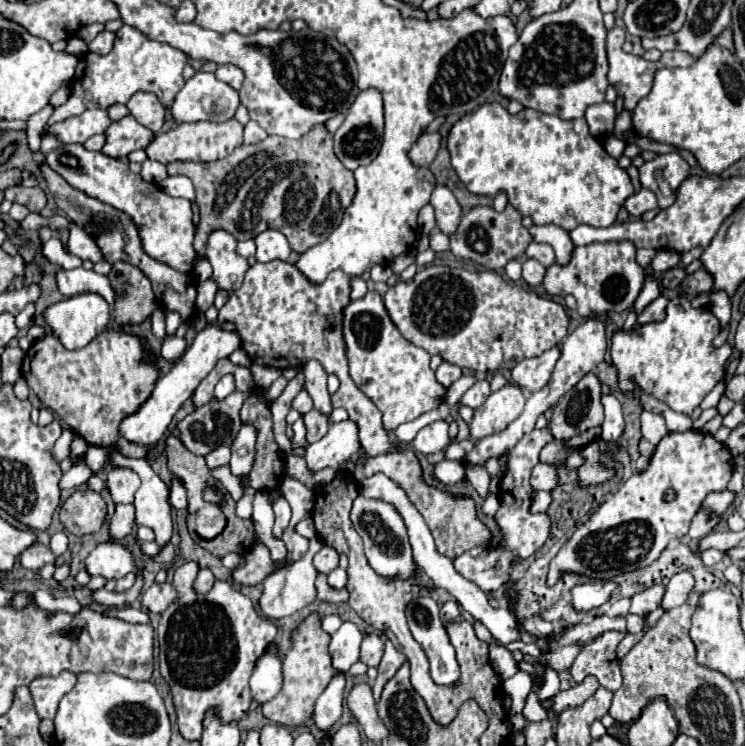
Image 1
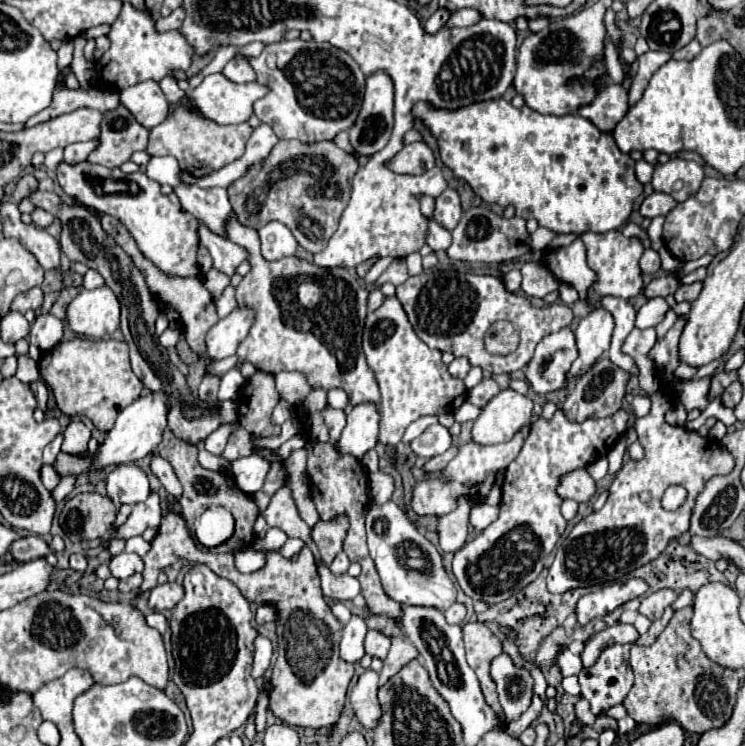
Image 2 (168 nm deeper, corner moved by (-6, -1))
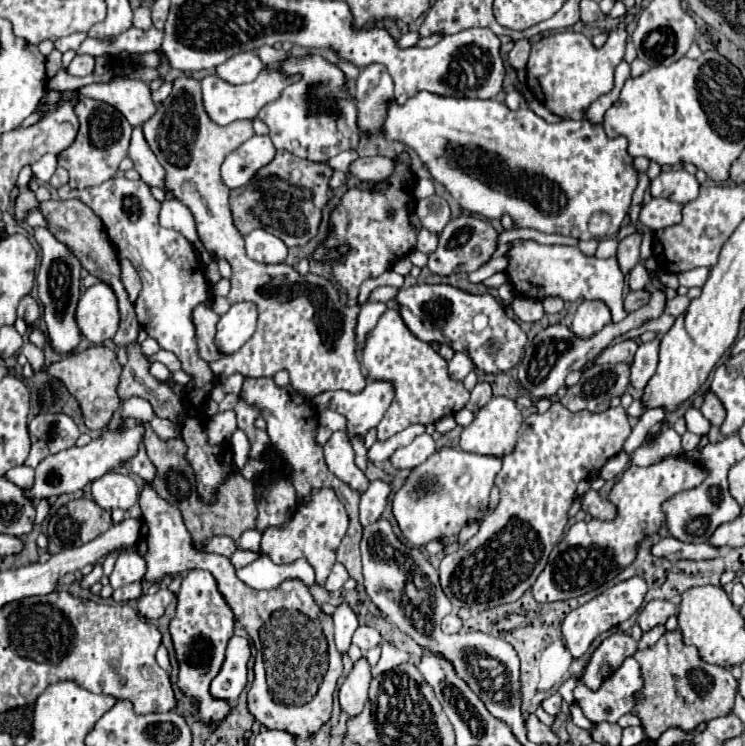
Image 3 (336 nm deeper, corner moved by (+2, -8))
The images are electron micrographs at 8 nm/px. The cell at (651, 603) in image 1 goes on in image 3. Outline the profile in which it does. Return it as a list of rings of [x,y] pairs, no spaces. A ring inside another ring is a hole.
[[[652,600],[652,602],[648,602],[642,610],[640,610],[640,614],[638,614],[638,624],[640,624],[640,628],[644,630],[644,632],[648,632],[648,630],[652,630],[654,626],[658,626],[658,624],[666,624],[666,620],[670,618],[670,616],[674,616],[678,610],[676,610],[676,606],[672,604],[672,602],[666,602],[666,600]]]

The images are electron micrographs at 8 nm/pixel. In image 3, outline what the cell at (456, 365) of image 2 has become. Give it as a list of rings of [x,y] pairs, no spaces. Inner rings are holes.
[[[456,352],[454,358],[450,360],[448,372],[450,372],[450,378],[454,378],[454,380],[464,380],[466,374],[468,374],[472,368],[474,368],[474,364],[472,364],[470,356],[464,354],[464,352]]]

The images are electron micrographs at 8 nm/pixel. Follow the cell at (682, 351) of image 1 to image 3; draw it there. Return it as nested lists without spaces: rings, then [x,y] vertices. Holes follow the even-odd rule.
[[[686,412],[686,430],[698,436],[704,436],[710,430],[710,422],[700,412],[690,412],[690,414]]]

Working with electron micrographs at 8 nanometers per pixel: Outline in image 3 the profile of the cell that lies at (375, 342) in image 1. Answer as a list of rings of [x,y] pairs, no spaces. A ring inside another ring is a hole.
[[[386,310],[374,332],[370,332],[366,348],[362,350],[362,364],[372,380],[394,380],[396,388],[390,408],[376,426],[380,440],[394,436],[410,424],[428,424],[440,420],[442,416],[456,414],[470,398],[470,392],[464,388],[464,384],[448,376],[448,362],[438,354],[438,348],[418,340],[396,310]]]

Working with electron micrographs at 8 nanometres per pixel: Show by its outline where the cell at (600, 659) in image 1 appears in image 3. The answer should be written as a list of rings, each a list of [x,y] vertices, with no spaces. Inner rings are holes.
[[[626,658],[624,664],[618,670],[614,670],[610,674],[610,678],[604,680],[600,690],[596,690],[596,692],[590,692],[590,688],[586,688],[582,680],[578,680],[576,690],[574,690],[574,698],[578,700],[582,712],[588,720],[592,720],[596,724],[598,722],[618,722],[620,716],[632,712],[632,708],[636,706],[636,694],[642,690],[642,686],[644,686],[644,678],[640,672],[640,664],[634,658]]]

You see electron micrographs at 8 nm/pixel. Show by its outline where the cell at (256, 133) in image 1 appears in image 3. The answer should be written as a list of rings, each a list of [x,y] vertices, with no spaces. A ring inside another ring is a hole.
[[[252,136],[238,150],[234,150],[222,164],[222,178],[228,188],[240,188],[248,184],[254,174],[272,162],[276,148],[270,136]]]

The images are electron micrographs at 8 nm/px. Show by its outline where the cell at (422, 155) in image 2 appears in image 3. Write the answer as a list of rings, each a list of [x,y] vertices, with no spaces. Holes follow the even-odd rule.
[[[372,156],[372,158],[358,158],[350,164],[350,176],[358,180],[368,180],[368,182],[378,182],[390,176],[394,170],[394,160],[384,158],[384,156]]]

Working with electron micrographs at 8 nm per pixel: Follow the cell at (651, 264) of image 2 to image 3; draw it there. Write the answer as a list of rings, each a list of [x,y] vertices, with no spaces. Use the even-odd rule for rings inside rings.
[[[636,264],[628,274],[628,286],[630,290],[644,290],[650,284],[648,270],[642,264]]]

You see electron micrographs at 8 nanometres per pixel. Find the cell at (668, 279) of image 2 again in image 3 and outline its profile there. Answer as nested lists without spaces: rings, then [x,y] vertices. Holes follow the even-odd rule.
[[[640,290],[640,292],[628,292],[628,296],[624,298],[624,310],[626,310],[626,312],[634,312],[634,310],[638,310],[642,304],[646,304],[648,298],[650,298],[650,296],[648,296],[648,292],[644,292],[644,290]]]

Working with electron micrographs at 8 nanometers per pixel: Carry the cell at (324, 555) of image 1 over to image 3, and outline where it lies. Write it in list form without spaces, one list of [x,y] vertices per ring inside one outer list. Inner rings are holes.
[[[336,562],[334,568],[332,568],[332,572],[330,572],[330,576],[328,576],[328,580],[326,580],[326,590],[330,590],[330,592],[340,590],[348,578],[350,578],[350,576],[348,576],[346,568]]]

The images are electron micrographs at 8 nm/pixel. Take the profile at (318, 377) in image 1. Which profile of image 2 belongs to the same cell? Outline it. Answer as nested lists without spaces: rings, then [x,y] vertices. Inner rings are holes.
[[[326,405],[326,407],[322,409],[322,417],[324,417],[324,423],[326,423],[328,431],[330,431],[330,441],[332,441],[332,443],[338,441],[340,431],[342,431],[344,425],[346,425],[346,415],[344,415],[344,411]]]

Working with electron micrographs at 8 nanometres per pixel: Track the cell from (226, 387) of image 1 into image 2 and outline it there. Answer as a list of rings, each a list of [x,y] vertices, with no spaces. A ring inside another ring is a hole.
[[[230,369],[230,371],[222,377],[222,381],[220,381],[218,399],[220,399],[220,401],[228,401],[228,399],[236,401],[236,399],[238,399],[238,393],[240,393],[240,389],[242,389],[244,383],[246,383],[246,379],[242,377],[242,373],[240,373],[238,369]]]

